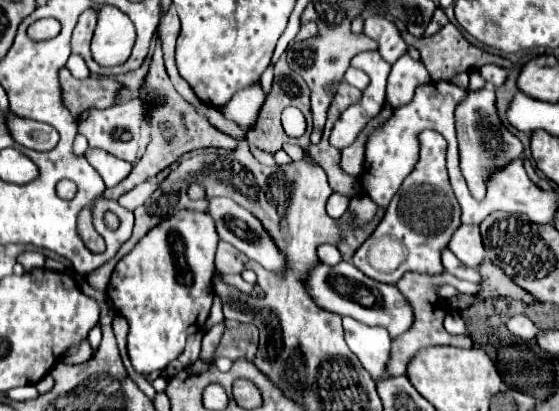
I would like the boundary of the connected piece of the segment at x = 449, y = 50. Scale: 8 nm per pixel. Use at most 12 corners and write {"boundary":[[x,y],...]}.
{"boundary":[[444,25],[430,39],[402,33],[420,51],[432,81],[506,59],[464,39]]}

